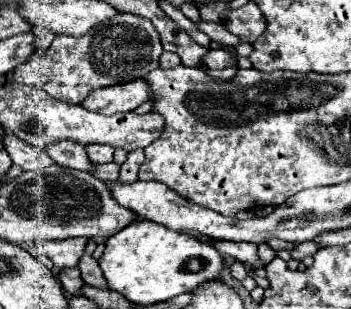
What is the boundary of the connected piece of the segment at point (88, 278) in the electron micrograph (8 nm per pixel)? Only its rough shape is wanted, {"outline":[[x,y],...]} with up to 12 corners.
{"outline":[[83,254],[81,278],[93,288],[107,288],[99,262]]}

